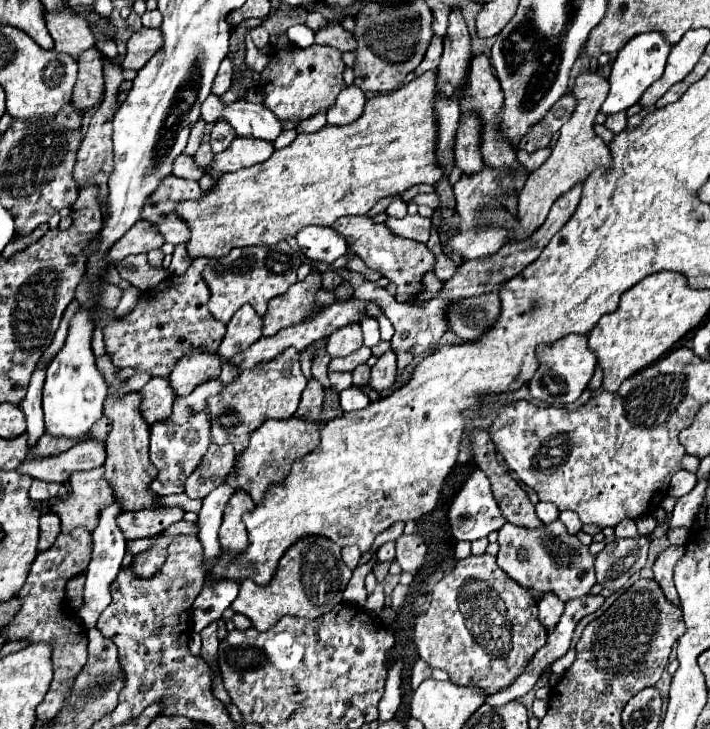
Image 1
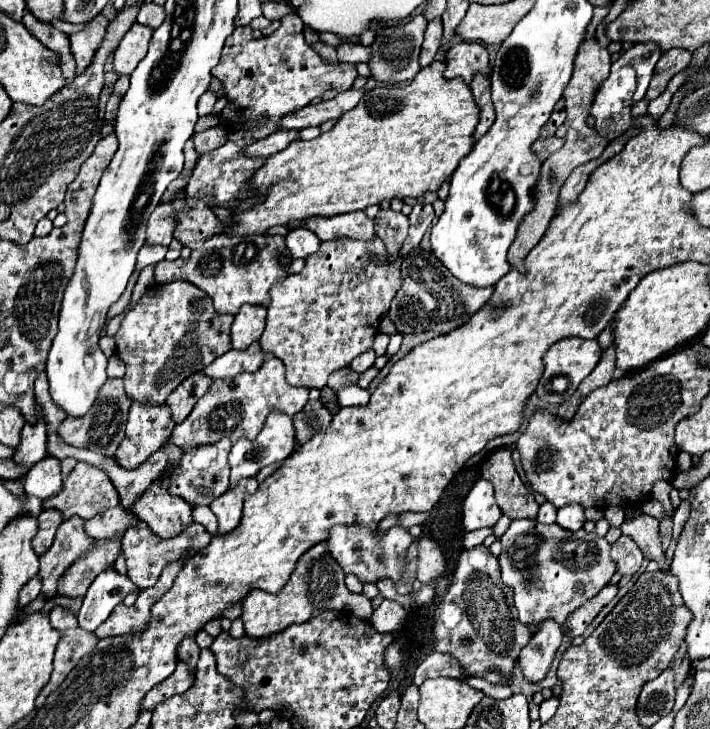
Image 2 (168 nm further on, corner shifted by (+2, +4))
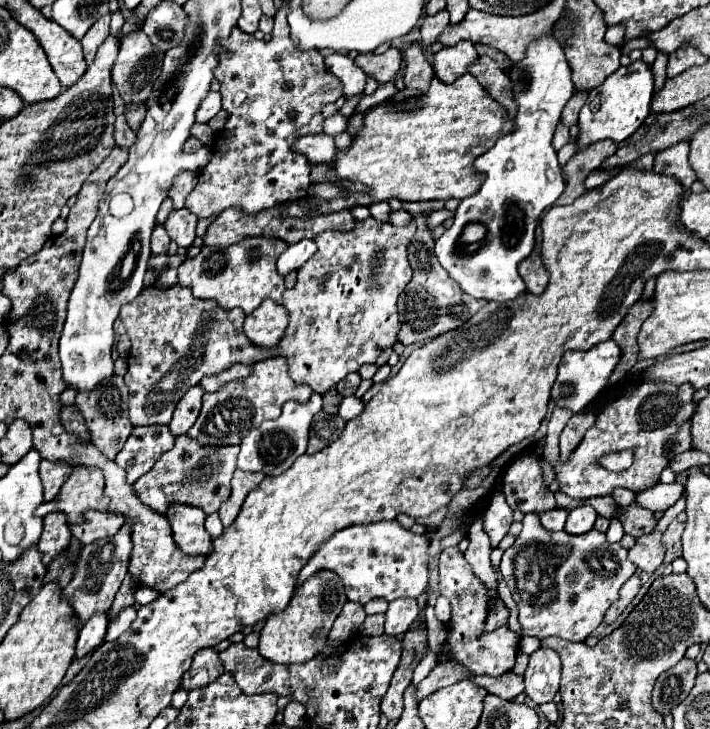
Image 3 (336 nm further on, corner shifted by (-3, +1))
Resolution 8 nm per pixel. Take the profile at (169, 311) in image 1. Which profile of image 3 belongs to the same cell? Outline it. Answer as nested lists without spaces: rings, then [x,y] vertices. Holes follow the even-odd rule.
[[[182,286],[172,288],[144,288],[132,302],[124,304],[120,310],[120,320],[126,326],[126,332],[130,336],[132,348],[128,352],[128,372],[124,376],[124,382],[130,390],[130,422],[134,426],[150,426],[150,424],[168,424],[172,420],[172,412],[178,404],[178,400],[184,396],[184,392],[198,384],[204,376],[222,372],[224,368],[230,368],[236,362],[242,364],[254,364],[264,358],[276,356],[274,348],[262,350],[246,338],[242,330],[244,312],[242,310],[222,310],[214,300],[200,300],[194,298],[190,290]]]

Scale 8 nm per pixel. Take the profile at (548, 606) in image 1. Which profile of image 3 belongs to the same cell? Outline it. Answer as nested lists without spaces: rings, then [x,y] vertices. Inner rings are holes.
[[[538,648],[530,654],[530,662],[524,674],[526,694],[536,704],[550,702],[560,684],[560,656],[552,648]]]

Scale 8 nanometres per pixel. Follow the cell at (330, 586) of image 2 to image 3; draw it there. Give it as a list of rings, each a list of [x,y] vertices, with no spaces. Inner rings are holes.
[[[318,570],[302,586],[296,588],[288,608],[282,614],[270,614],[266,618],[264,628],[260,630],[258,652],[266,660],[278,662],[278,664],[306,662],[306,660],[314,658],[314,654],[318,654],[324,646],[324,638],[322,640],[312,638],[314,630],[324,628],[324,632],[328,632],[332,628],[332,622],[340,614],[344,602],[346,602],[346,594],[344,594],[342,578],[336,572]]]

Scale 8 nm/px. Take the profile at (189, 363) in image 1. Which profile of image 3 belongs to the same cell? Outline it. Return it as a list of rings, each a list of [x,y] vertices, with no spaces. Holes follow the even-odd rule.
[[[196,384],[196,386],[192,386],[192,388],[182,396],[182,400],[176,404],[172,422],[168,424],[168,426],[170,426],[170,432],[172,432],[174,436],[186,434],[186,432],[190,430],[190,426],[192,426],[194,420],[198,418],[198,412],[200,412],[200,406],[202,406],[202,396],[204,396],[204,390],[202,390],[200,384]]]

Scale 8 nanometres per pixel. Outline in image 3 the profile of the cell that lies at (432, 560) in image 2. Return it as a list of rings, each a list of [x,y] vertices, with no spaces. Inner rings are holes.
[[[446,548],[438,558],[438,592],[452,604],[452,628],[448,638],[452,658],[464,664],[470,674],[502,676],[504,672],[512,670],[518,644],[516,634],[508,628],[498,628],[490,634],[482,632],[482,624],[486,620],[486,590],[482,588],[482,582],[474,576],[470,564],[464,560],[464,554],[458,548]]]

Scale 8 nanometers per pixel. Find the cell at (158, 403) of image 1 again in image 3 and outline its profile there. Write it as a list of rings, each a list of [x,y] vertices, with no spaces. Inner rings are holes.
[[[136,426],[116,456],[116,464],[126,470],[128,484],[144,476],[164,452],[174,446],[168,426]]]

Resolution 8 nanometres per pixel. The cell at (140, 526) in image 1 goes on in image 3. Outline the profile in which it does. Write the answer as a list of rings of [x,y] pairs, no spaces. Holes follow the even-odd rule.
[[[88,512],[86,522],[78,526],[70,526],[72,536],[76,536],[82,544],[90,544],[100,538],[110,538],[120,528],[120,516],[114,512]]]

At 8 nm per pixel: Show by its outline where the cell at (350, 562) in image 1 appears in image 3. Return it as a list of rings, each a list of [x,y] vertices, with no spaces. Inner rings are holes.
[[[384,520],[364,526],[348,526],[334,532],[300,570],[298,584],[320,568],[336,572],[346,586],[348,600],[368,602],[372,598],[418,598],[428,584],[428,538],[404,530],[396,520]]]

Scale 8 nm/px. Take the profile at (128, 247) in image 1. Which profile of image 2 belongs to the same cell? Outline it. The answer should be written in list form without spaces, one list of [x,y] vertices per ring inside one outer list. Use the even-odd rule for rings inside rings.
[[[157,205],[157,209],[151,213],[147,223],[147,243],[151,245],[165,245],[173,241],[173,231],[177,227],[177,213],[171,205]]]

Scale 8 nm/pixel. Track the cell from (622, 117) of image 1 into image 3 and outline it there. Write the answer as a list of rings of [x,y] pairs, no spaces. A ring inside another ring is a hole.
[[[659,52],[656,60],[652,64],[652,73],[654,74],[654,90],[657,93],[666,81],[666,68],[668,62],[668,54]]]

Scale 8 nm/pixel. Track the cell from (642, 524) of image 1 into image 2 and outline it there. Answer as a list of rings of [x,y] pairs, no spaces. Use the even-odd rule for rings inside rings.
[[[639,515],[635,519],[629,519],[621,525],[623,535],[631,537],[639,549],[643,551],[643,555],[647,559],[653,559],[659,563],[659,567],[663,571],[667,571],[665,567],[665,553],[661,549],[661,537],[659,537],[659,521],[651,515]]]

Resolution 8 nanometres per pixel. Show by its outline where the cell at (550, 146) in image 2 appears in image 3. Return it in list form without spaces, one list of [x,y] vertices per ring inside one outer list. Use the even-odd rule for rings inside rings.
[[[558,126],[556,128],[556,132],[554,132],[554,140],[552,140],[552,146],[554,146],[554,150],[558,152],[564,144],[568,144],[570,142],[570,134],[568,134],[568,128],[566,126]]]

